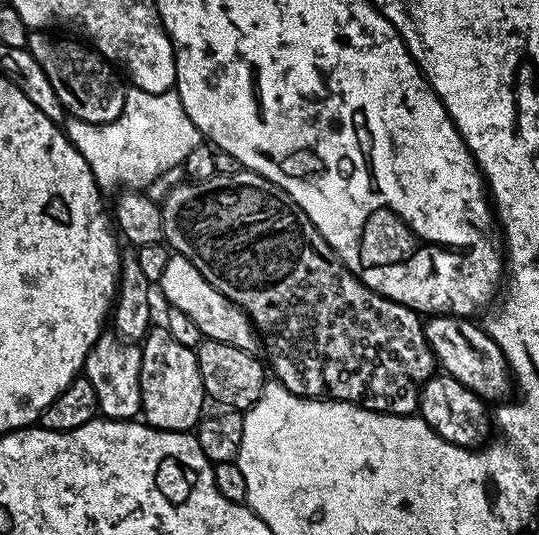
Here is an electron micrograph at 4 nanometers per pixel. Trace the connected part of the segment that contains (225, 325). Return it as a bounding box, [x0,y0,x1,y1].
[160,254,260,352]

